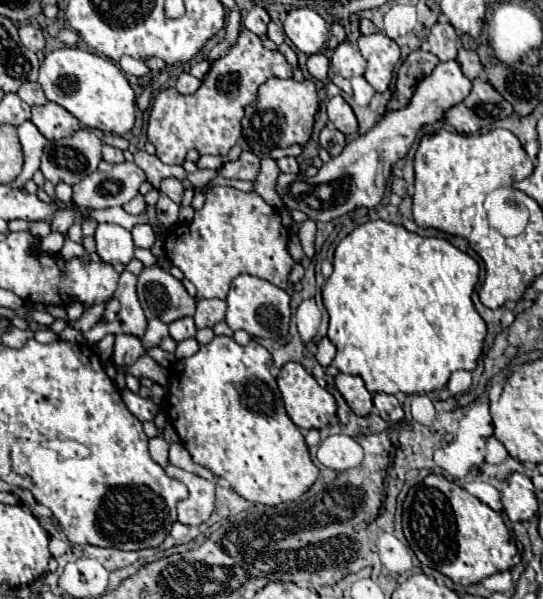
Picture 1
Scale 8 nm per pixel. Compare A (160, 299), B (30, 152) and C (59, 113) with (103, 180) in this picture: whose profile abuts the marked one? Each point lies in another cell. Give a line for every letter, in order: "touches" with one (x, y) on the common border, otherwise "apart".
A: apart
B: apart
C: apart

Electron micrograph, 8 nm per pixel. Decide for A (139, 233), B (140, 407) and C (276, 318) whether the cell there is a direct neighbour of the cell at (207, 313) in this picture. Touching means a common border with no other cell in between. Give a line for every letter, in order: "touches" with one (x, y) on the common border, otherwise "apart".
A: apart
B: apart
C: touches (226, 309)

